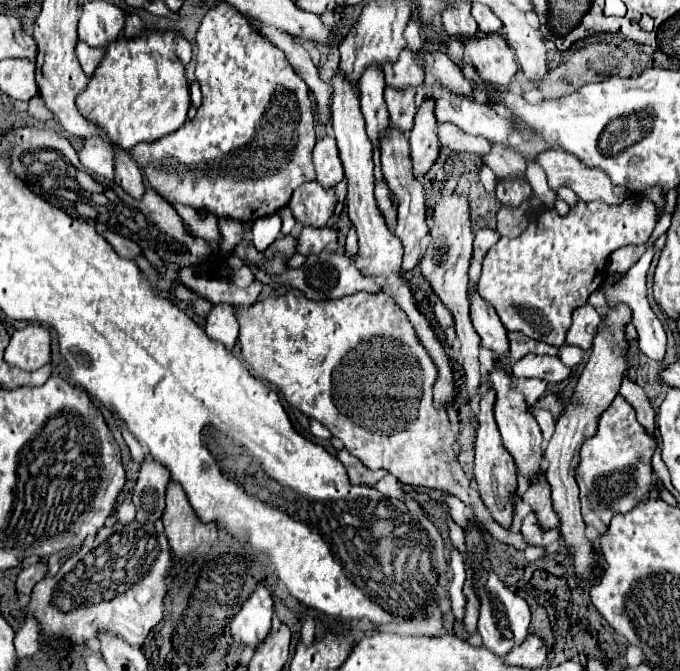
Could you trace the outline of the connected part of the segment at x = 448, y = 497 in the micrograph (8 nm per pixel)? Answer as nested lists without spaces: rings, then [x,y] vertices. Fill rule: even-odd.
[[[449,493],[445,494],[445,502],[455,522],[465,530],[468,523],[468,509],[466,509],[465,504]]]

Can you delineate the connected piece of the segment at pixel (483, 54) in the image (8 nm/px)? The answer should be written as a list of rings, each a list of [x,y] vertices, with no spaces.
[[[479,34],[465,38],[463,62],[473,66],[483,82],[507,86],[517,72],[515,54],[501,34]]]

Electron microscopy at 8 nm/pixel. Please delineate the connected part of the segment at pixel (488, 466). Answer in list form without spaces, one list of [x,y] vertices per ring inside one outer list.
[[[489,388],[483,398],[481,398],[481,408],[479,408],[479,432],[475,438],[475,468],[473,468],[473,476],[477,480],[479,486],[479,496],[483,500],[483,504],[487,506],[487,510],[491,512],[491,516],[503,526],[503,528],[511,528],[513,522],[513,494],[515,494],[515,486],[517,486],[517,468],[515,462],[511,458],[511,454],[507,454],[507,450],[503,450],[503,444],[499,442],[499,428],[495,426],[495,416],[493,416],[493,404],[495,404],[495,394]]]

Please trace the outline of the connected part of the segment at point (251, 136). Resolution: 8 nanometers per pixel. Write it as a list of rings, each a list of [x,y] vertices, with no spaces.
[[[219,2],[219,6],[213,6],[203,16],[197,32],[197,48],[195,74],[203,92],[203,104],[195,120],[155,142],[137,144],[129,150],[131,158],[147,170],[151,186],[169,202],[183,202],[197,210],[209,210],[215,216],[229,216],[241,222],[275,214],[287,206],[293,190],[307,180],[315,180],[311,164],[315,116],[309,88],[299,80],[291,64],[287,64],[285,54],[255,34],[247,26],[245,16],[225,2]]]

